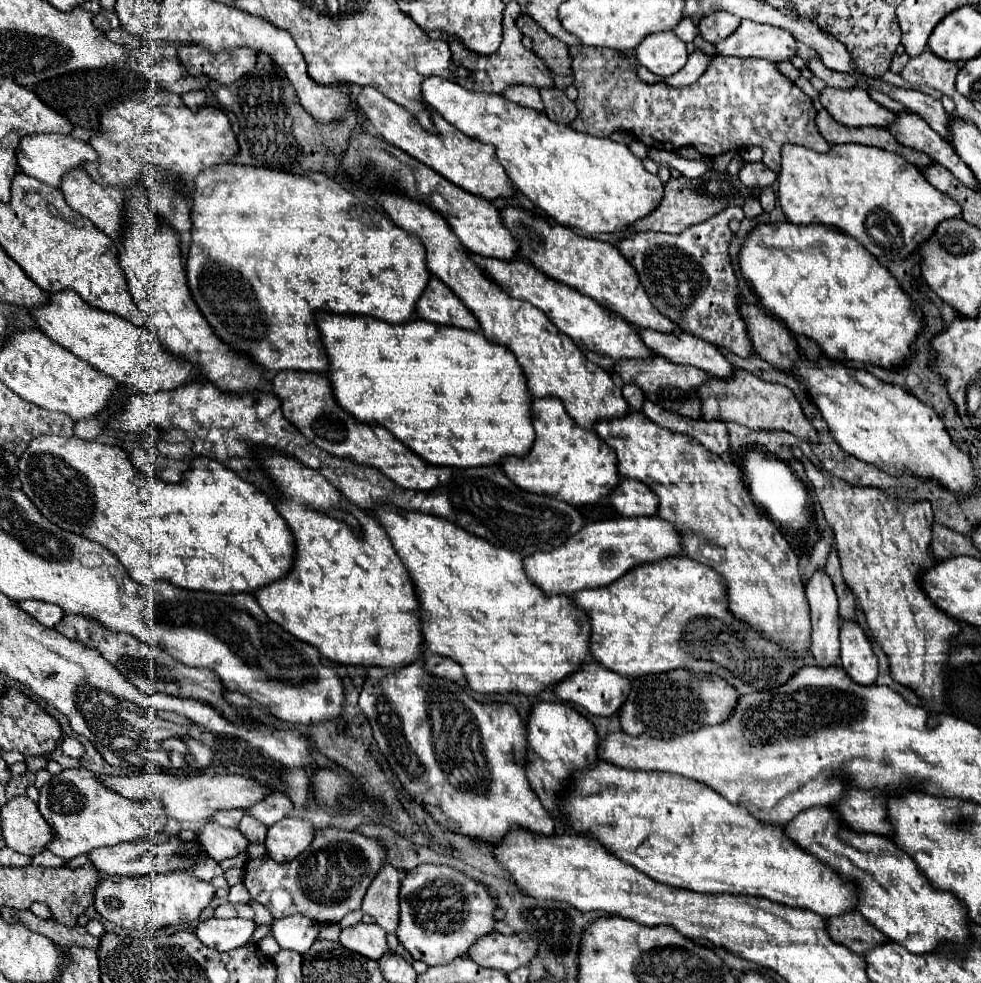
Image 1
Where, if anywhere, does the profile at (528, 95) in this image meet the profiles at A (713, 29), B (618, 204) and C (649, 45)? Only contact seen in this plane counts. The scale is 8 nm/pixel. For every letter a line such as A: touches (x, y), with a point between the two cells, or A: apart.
A: apart
B: touches (522, 105)
C: apart

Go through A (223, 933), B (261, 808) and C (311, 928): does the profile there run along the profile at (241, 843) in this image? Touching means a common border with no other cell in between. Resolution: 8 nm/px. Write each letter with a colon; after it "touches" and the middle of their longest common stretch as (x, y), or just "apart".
A: apart
B: apart
C: apart

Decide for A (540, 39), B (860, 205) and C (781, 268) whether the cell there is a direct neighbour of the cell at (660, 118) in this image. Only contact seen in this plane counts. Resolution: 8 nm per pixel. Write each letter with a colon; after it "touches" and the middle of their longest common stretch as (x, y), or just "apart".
A: touches (571, 59)
B: touches (802, 146)
C: apart

